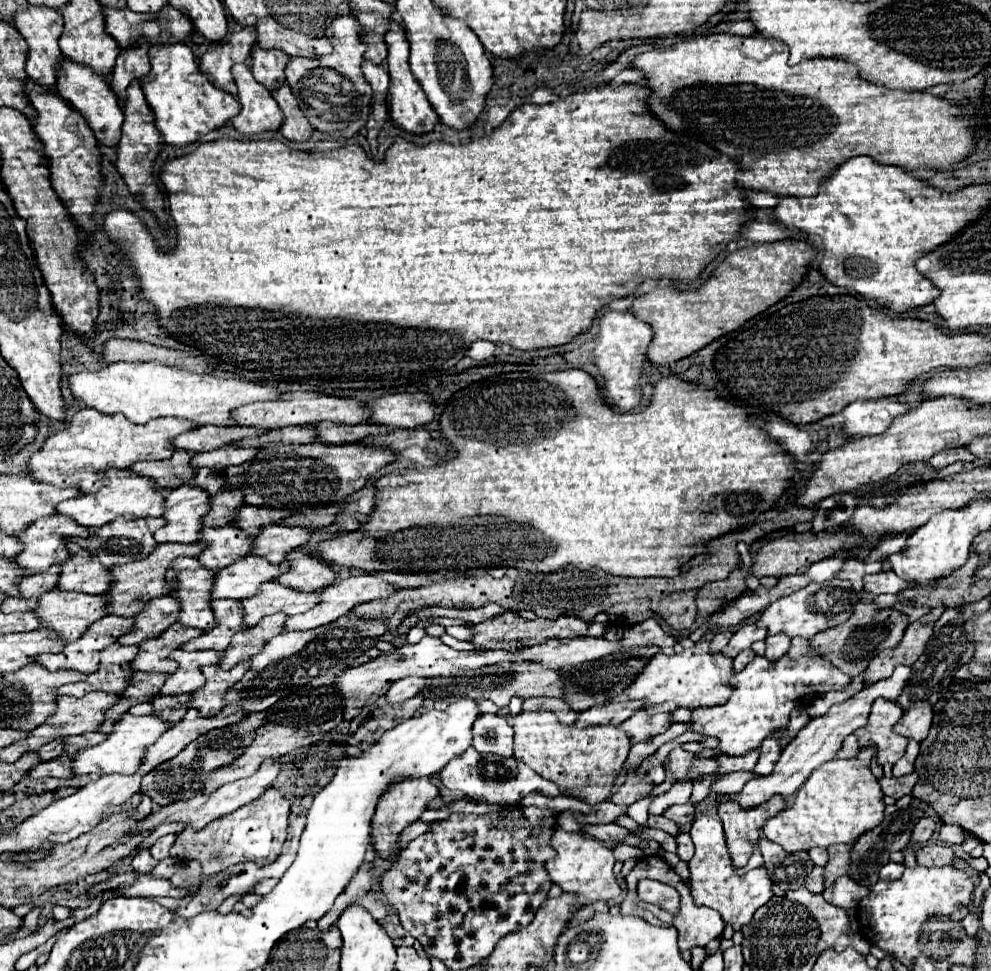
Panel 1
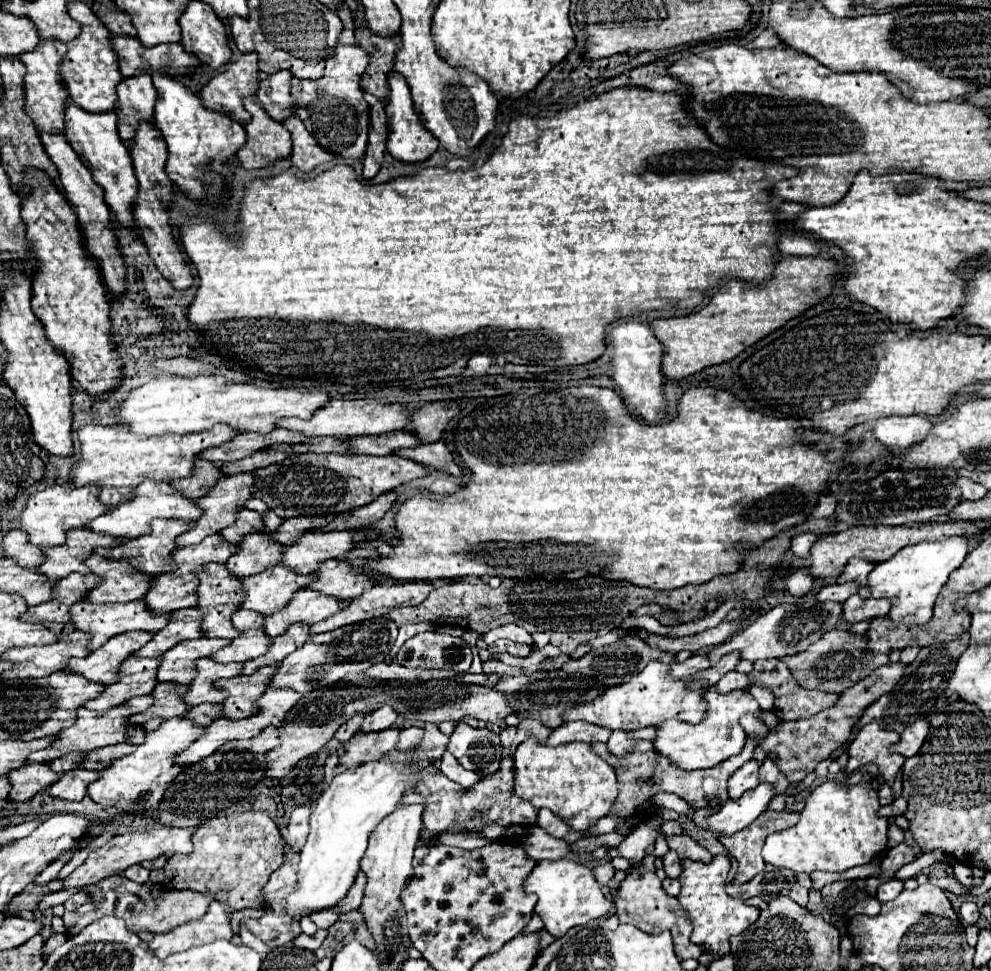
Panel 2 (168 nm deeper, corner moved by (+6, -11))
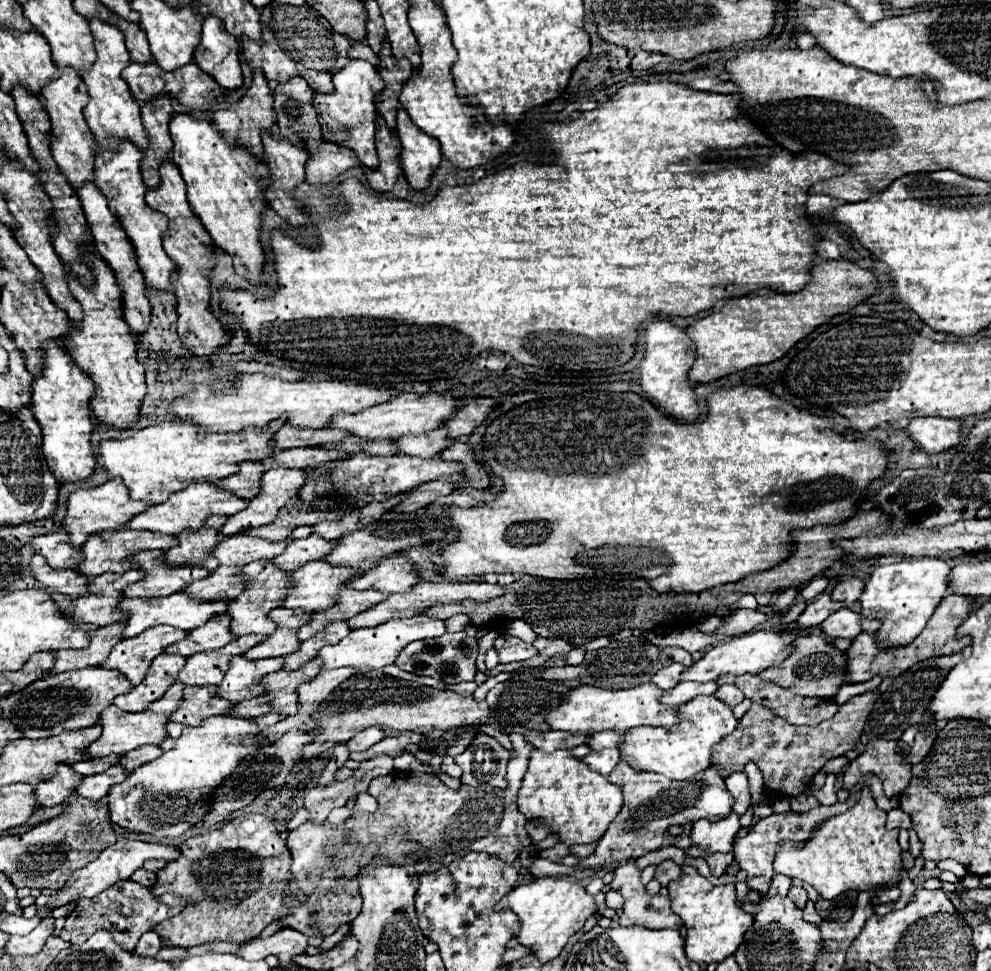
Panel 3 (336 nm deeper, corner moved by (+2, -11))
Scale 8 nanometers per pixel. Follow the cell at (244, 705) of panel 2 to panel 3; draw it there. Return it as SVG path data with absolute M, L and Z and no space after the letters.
M313 659L305 663L297 671L275 671L263 679L267 693L271 701L271 709L277 713L287 713L295 715L299 711L299 701L297 701L297 689L305 681L313 681L321 673L321 661Z

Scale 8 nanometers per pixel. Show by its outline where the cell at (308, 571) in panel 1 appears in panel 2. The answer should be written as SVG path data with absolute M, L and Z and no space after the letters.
M333 559L323 561L315 573L317 573L317 581L313 581L309 589L325 595L341 597L341 599L359 597L365 589L373 585L373 579L369 573L361 569L359 571L351 569L343 561L333 561Z

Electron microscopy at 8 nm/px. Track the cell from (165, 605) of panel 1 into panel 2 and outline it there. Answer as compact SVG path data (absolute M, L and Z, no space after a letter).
M177 609L169 613L169 623L165 629L153 633L153 639L143 645L135 655L141 657L161 657L167 649L183 639L197 639L201 635L201 611L199 609Z

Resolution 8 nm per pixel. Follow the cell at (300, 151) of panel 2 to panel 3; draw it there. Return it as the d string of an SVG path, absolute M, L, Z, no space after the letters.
M323 141L319 153L309 157L307 161L307 183L311 185L333 183L341 173L353 167L361 167L353 151Z

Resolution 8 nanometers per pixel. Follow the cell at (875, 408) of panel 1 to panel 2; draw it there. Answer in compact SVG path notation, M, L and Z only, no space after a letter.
M891 415L873 421L871 433L889 449L907 449L925 439L929 429L931 421L921 415Z

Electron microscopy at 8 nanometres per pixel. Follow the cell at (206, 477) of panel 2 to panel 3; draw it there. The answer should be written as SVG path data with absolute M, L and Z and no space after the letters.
M241 463L239 473L217 483L221 489L235 493L241 499L253 499L261 491L261 473L267 469L261 463Z

